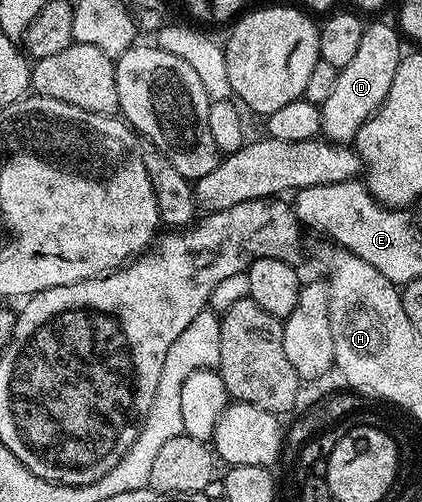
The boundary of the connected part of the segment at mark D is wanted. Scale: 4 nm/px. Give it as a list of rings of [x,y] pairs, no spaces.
[[[383,20],[377,21],[376,24],[368,23],[349,66],[339,69],[335,87],[321,106],[322,135],[332,144],[350,145],[357,130],[376,112],[381,102],[385,102],[389,86],[393,86],[393,74],[397,74],[397,66],[405,55],[405,47],[403,48],[402,42],[399,41],[400,29],[394,23],[391,24],[386,24]]]

